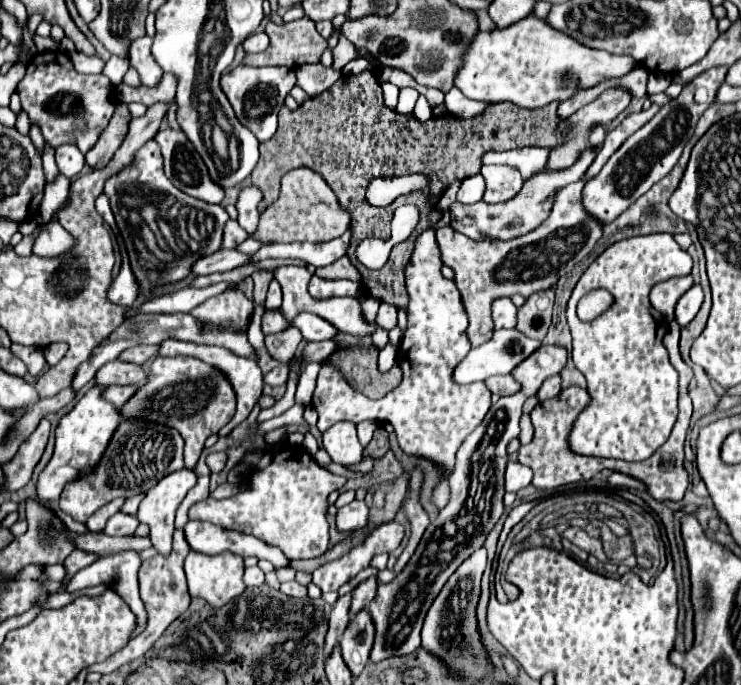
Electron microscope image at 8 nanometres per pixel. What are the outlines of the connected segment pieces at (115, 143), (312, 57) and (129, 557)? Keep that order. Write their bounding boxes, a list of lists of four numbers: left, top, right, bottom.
[[86,105,132,169],[242,17,328,69],[66,553,146,639]]

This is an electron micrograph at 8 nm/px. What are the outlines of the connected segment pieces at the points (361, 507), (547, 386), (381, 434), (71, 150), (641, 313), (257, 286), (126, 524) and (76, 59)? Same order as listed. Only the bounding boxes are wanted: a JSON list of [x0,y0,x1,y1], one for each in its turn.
[[336,500,369,533],[538,373,562,401],[364,427,388,457],[56,145,84,179],[566,233,692,461],[252,271,272,305],[104,513,138,537],[70,51,105,74]]

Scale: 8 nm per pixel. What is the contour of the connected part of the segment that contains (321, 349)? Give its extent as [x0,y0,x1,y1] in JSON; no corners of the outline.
[304,341,338,361]

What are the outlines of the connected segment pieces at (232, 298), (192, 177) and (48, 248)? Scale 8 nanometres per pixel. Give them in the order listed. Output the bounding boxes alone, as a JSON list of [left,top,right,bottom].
[[192,289,252,329],[154,129,238,207],[32,221,74,257]]

